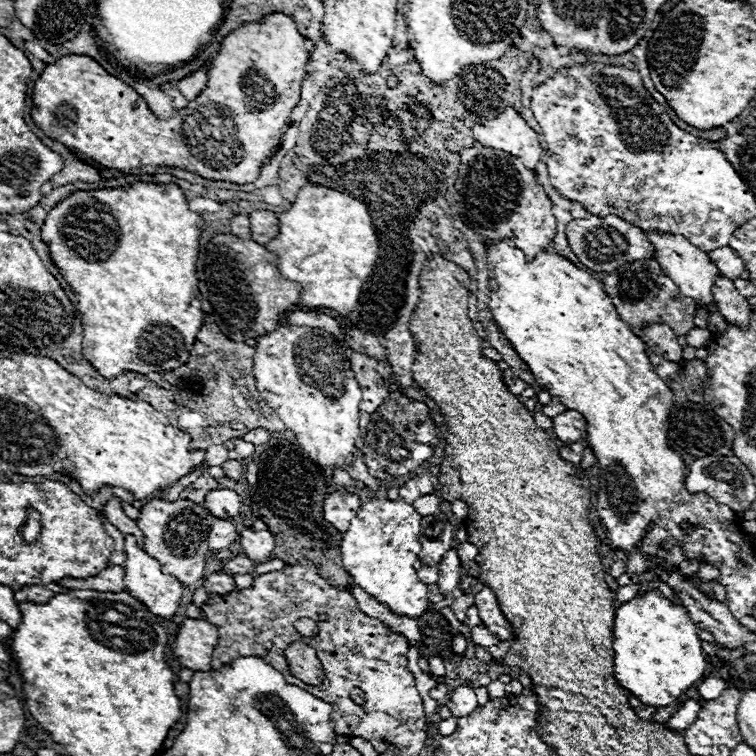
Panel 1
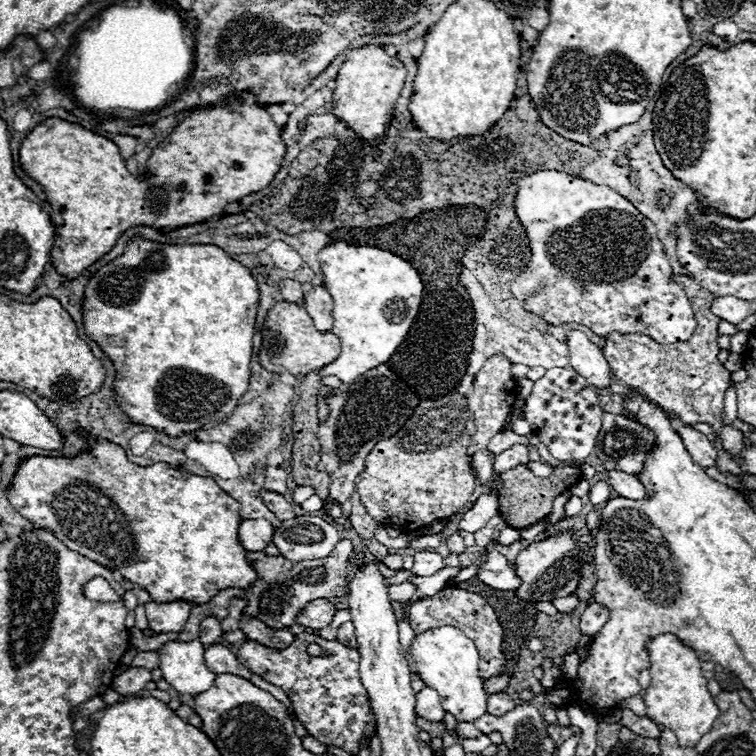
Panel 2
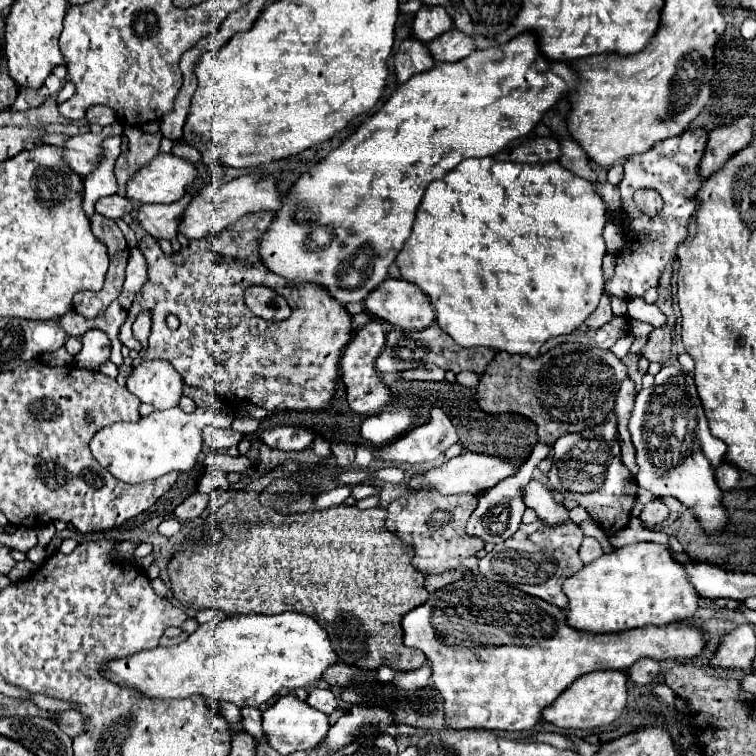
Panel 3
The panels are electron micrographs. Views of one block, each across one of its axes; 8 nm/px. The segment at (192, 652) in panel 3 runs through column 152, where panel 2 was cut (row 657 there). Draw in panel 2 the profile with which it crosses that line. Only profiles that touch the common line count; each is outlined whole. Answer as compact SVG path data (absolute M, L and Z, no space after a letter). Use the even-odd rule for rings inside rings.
M660 634L650 642L648 658L652 680L644 694L646 716L652 718L656 724L662 724L664 728L676 732L676 738L682 746L696 746L700 738L710 732L714 720L720 716L720 710L706 688L708 680L702 676L696 650L684 646L674 634Z

